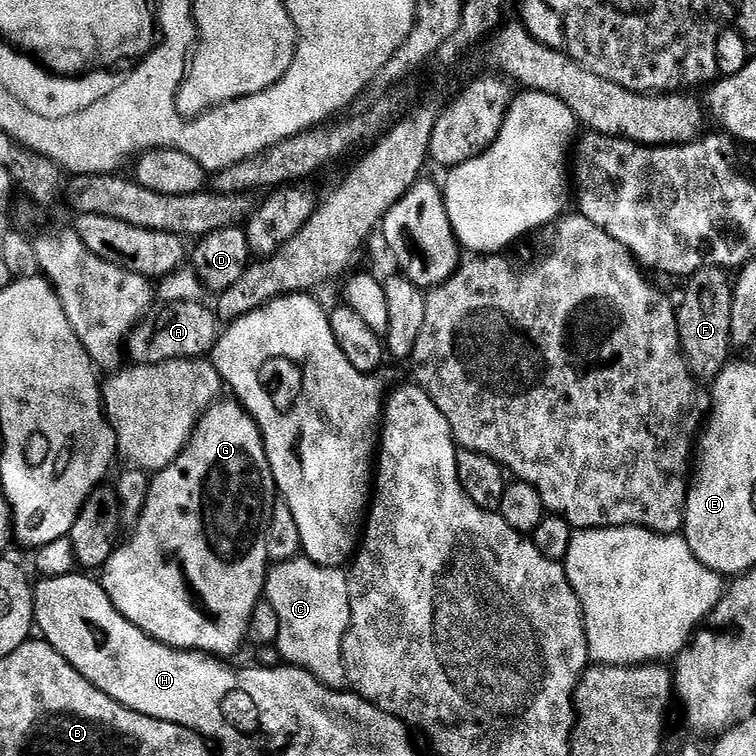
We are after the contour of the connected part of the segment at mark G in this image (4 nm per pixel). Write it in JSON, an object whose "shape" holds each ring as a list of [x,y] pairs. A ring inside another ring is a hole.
{"shape":[[[221,399],[213,404],[198,421],[192,437],[188,439],[188,445],[181,450],[175,462],[151,477],[144,509],[140,519],[134,525],[136,533],[133,534],[132,540],[125,539],[117,547],[116,553],[104,563],[98,576],[99,582],[118,611],[127,620],[134,622],[134,626],[138,626],[138,630],[142,630],[150,638],[171,648],[182,648],[185,652],[206,652],[209,656],[217,658],[232,658],[228,656],[234,655],[239,650],[240,643],[242,645],[245,643],[250,614],[264,596],[264,581],[268,579],[270,567],[266,554],[266,530],[270,526],[270,518],[277,499],[276,483],[274,474],[270,470],[270,462],[266,458],[264,439],[251,414],[235,399]]]}

